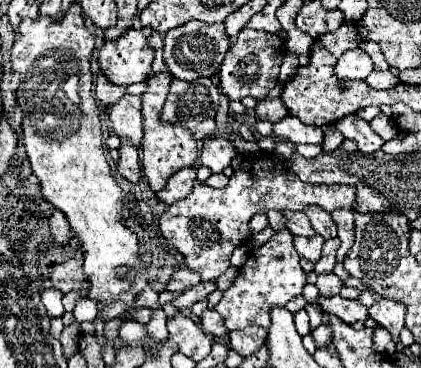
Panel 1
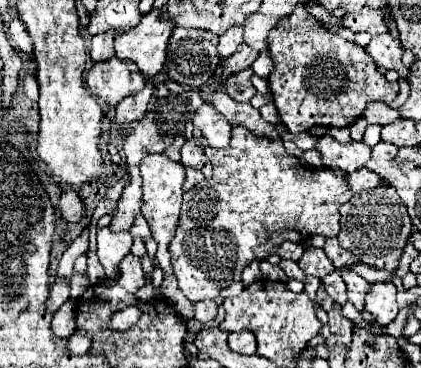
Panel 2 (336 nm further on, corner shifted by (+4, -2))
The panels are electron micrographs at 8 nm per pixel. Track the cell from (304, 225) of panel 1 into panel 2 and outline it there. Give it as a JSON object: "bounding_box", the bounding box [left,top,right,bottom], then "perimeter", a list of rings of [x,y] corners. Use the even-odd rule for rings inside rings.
{"bounding_box":[300,249,334,277],"perimeter":[[[308,249],[302,259],[300,259],[300,269],[306,273],[306,275],[314,275],[314,277],[324,277],[328,273],[334,271],[334,265],[330,263],[330,259],[326,257],[326,253],[322,249]]]}

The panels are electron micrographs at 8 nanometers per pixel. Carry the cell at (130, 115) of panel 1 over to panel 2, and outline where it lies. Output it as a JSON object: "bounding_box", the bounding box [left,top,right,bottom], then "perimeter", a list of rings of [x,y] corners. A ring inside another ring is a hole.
{"bounding_box":[86,57,144,105],"perimeter":[[[112,57],[110,61],[94,63],[88,71],[86,83],[92,95],[104,99],[108,105],[118,105],[122,97],[138,93],[144,85],[144,75],[138,71],[134,61],[122,61]]]}

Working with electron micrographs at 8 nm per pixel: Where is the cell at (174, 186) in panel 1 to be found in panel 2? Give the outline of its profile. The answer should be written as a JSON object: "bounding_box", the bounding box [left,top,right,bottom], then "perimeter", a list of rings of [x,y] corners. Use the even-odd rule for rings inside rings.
{"bounding_box":[182,139,206,169],"perimeter":[[[188,139],[184,145],[182,145],[182,165],[188,165],[192,169],[202,169],[202,165],[206,163],[206,157],[204,157],[204,151],[202,147],[194,141],[194,139]]]}

